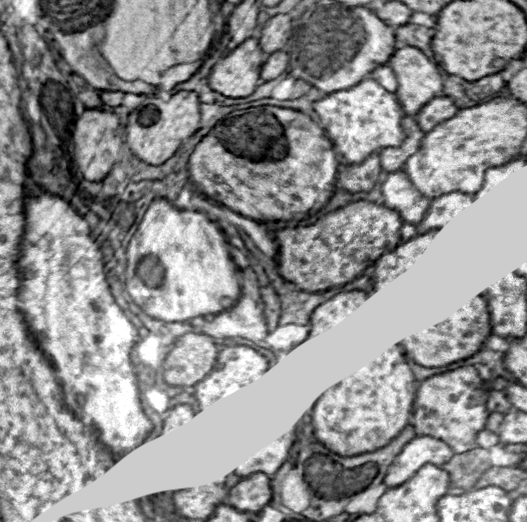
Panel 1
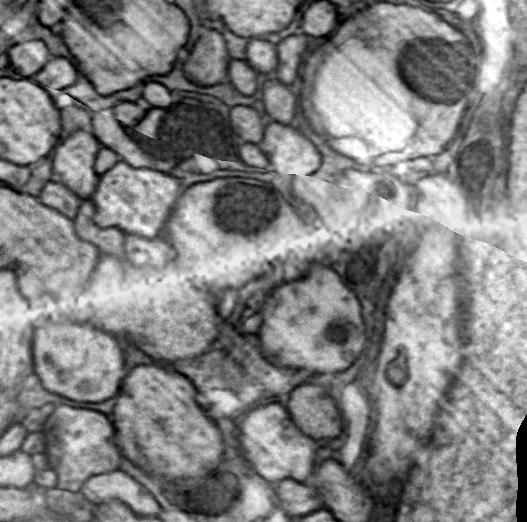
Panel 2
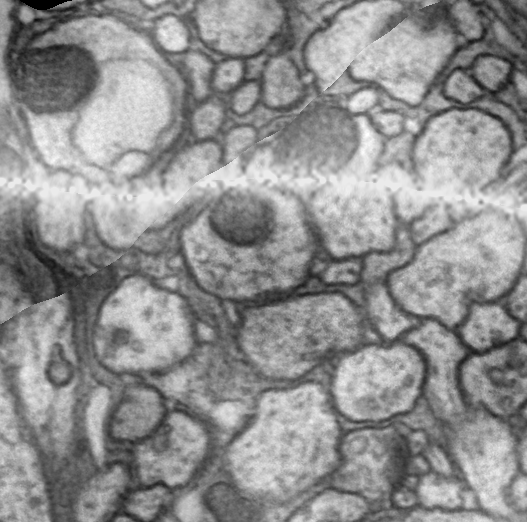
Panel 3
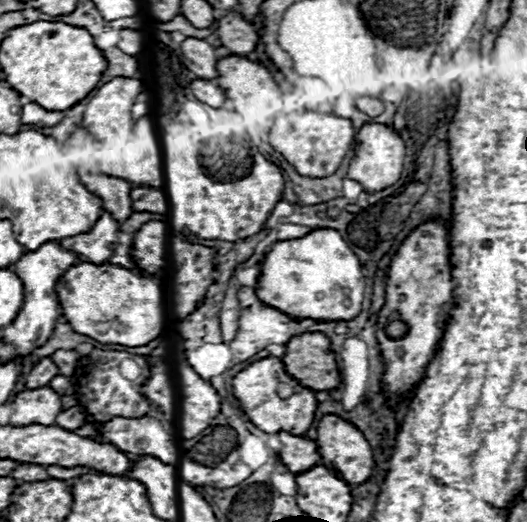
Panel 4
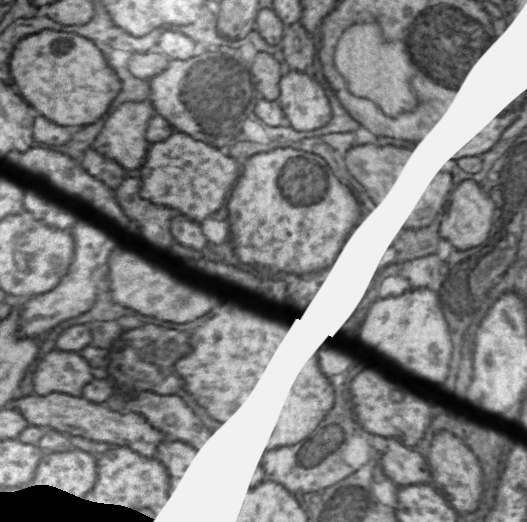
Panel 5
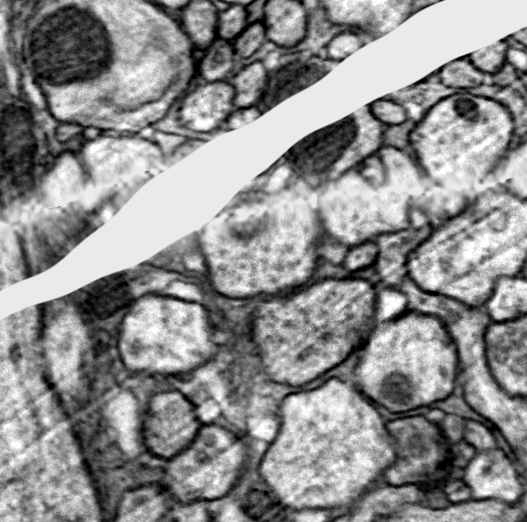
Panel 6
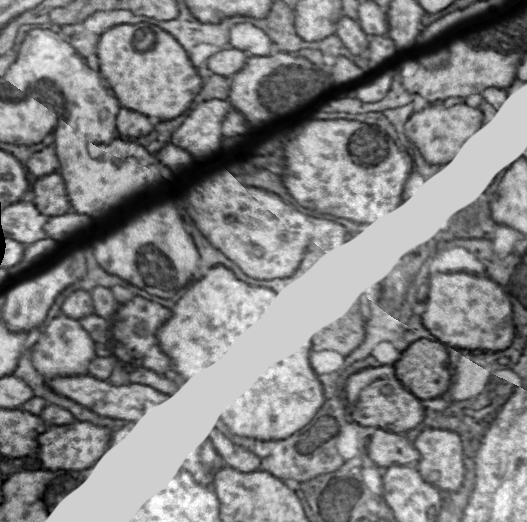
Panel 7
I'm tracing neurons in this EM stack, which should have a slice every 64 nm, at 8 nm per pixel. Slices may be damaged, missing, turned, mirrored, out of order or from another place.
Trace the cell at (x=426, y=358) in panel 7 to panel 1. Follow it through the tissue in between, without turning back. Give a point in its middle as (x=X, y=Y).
(x=194, y=357)

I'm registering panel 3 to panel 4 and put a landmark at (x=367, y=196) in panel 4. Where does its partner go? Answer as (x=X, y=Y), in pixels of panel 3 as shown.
(x=66, y=261)

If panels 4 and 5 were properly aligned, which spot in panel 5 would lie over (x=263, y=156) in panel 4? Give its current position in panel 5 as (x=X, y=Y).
(x=337, y=182)

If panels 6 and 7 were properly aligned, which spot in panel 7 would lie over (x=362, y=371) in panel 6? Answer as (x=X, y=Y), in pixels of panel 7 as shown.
(x=187, y=250)

